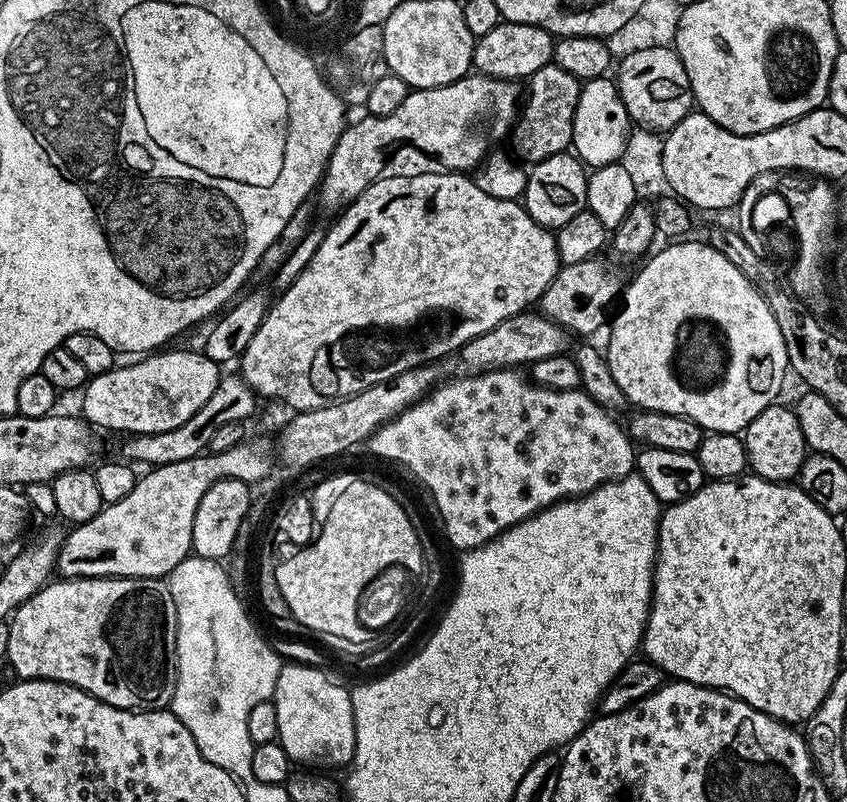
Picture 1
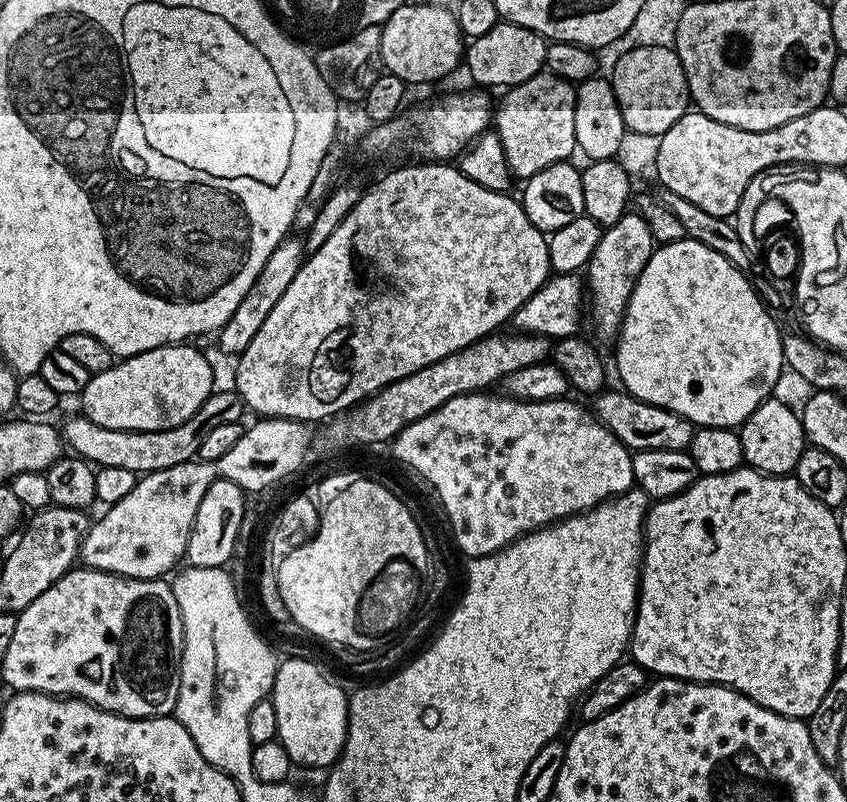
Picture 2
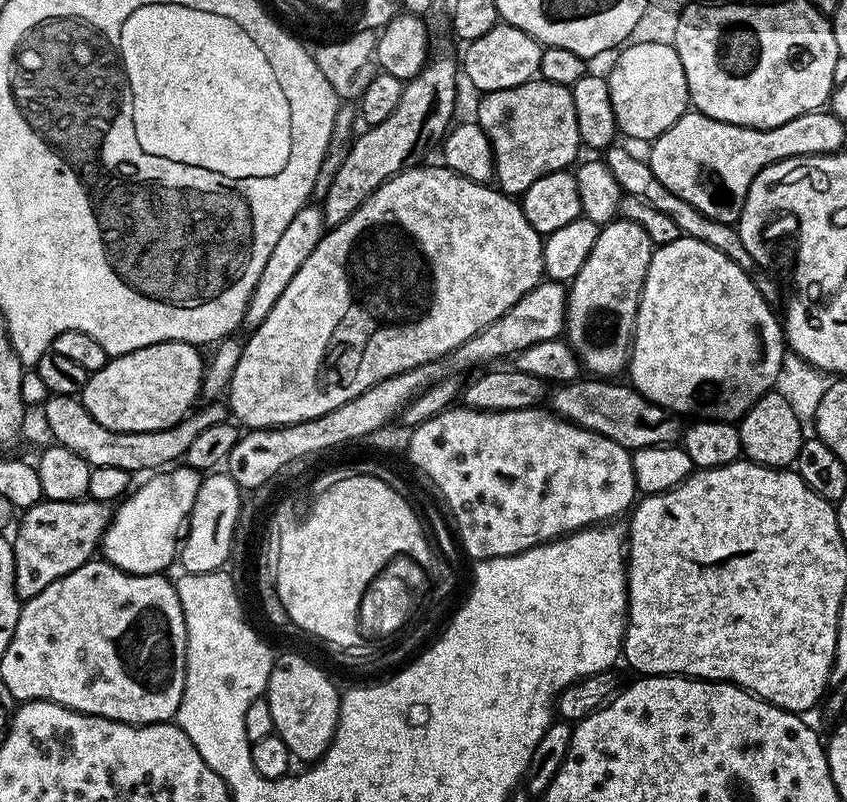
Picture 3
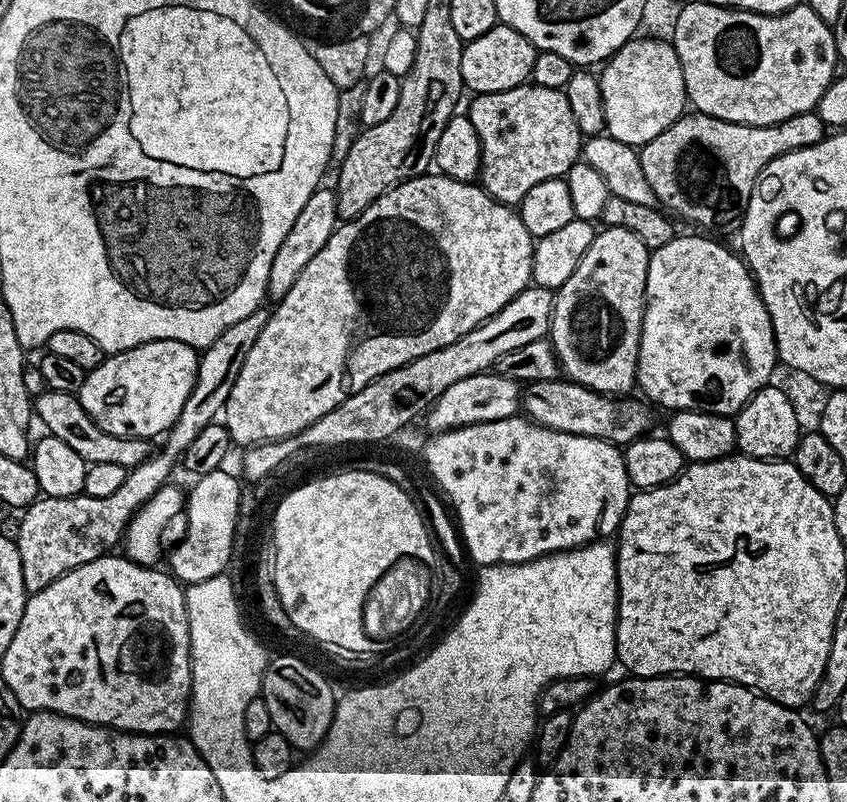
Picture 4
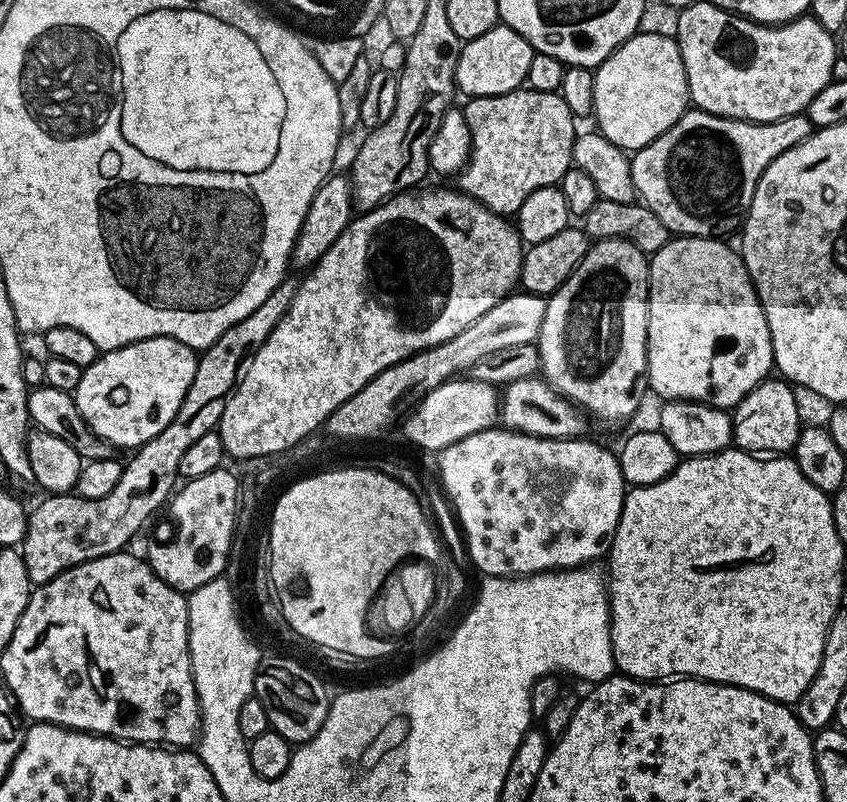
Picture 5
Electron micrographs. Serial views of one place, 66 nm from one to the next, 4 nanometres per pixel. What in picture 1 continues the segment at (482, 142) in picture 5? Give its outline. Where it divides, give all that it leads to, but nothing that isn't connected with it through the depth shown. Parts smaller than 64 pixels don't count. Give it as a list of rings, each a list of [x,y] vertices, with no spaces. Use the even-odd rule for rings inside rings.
[[[554,63],[542,66],[542,70],[530,77],[526,84],[526,99],[523,101],[522,111],[519,113],[516,127],[510,133],[510,141],[512,140],[513,144],[511,147],[521,161],[534,165],[539,160],[565,151],[571,145],[574,114],[581,87],[581,80]]]

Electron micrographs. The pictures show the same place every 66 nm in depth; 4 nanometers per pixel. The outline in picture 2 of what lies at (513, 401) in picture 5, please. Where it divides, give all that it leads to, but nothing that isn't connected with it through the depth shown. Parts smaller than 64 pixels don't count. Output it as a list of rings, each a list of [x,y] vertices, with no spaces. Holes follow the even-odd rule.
[[[604,390],[595,397],[594,415],[609,428],[629,450],[678,450],[687,452],[694,438],[697,425],[691,424],[682,414],[674,414],[674,410],[666,410],[662,406],[654,406],[650,402],[642,402],[628,392]]]

